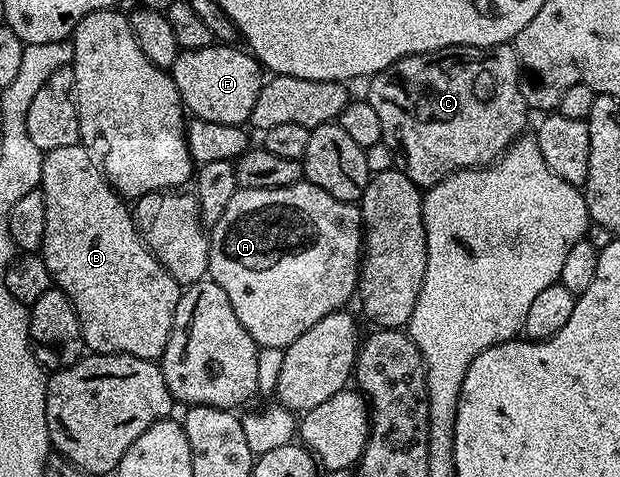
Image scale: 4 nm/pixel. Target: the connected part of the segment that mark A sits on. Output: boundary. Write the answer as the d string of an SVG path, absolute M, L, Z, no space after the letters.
M304 179L296 185L279 187L277 189L244 189L240 188L229 201L229 207L221 215L221 219L210 230L211 238L211 268L209 270L210 280L215 281L229 295L229 303L233 303L233 311L237 311L237 319L241 319L241 327L249 331L249 335L255 344L262 348L277 348L284 350L289 348L294 341L301 339L309 327L321 323L325 315L338 313L344 308L347 300L354 298L359 284L359 271L361 258L365 252L365 230L363 227L363 210L358 204L333 199L329 191L321 191L321 187L311 184Z

